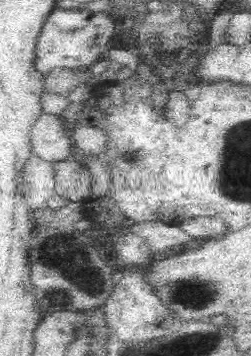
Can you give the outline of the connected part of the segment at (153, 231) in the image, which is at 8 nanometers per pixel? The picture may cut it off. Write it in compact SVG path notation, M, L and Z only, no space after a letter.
M160 221L141 222L130 224L130 230L148 239L155 254L166 254L178 246L188 248L196 239L180 227L170 226Z

